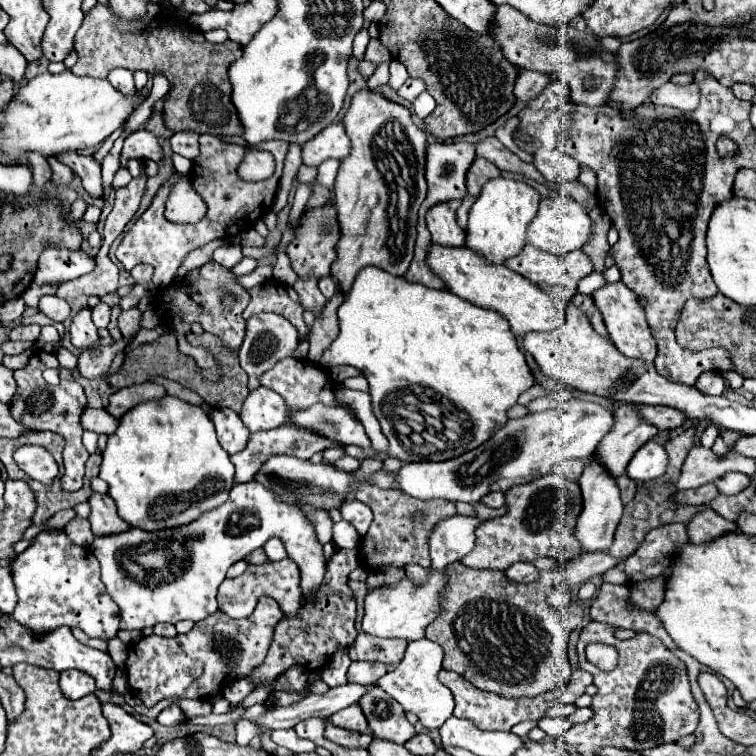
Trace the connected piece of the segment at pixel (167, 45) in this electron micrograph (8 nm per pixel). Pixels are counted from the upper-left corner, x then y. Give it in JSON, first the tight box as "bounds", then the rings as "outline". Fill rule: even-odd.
{"bounds":[70,4,242,136],"outline":[[[96,4],[94,10],[84,18],[74,48],[78,52],[78,62],[70,68],[76,76],[106,78],[112,68],[162,72],[172,84],[172,96],[164,104],[166,126],[176,130],[192,130],[198,134],[228,134],[240,136],[240,122],[236,108],[230,100],[228,66],[242,56],[242,46],[228,40],[226,44],[210,44],[200,30],[184,26],[174,16],[160,16],[160,20],[150,20],[142,30],[134,34],[120,34],[112,30],[112,12]]]}

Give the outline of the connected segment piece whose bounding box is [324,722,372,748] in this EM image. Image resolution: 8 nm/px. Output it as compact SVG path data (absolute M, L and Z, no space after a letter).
M328 722L328 726L326 726L324 736L326 736L328 740L336 742L338 746L344 746L344 748L368 748L368 744L372 742L372 736L370 736L370 734L340 730L340 728L332 726L330 722Z

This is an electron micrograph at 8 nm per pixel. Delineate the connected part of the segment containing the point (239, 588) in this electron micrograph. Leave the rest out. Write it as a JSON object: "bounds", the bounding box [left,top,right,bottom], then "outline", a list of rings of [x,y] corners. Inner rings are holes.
{"bounds":[218,558,302,618],"outline":[[[284,558],[282,562],[266,562],[260,566],[248,566],[248,570],[238,576],[238,578],[226,578],[220,584],[220,594],[218,594],[218,610],[224,612],[230,618],[246,618],[260,596],[272,596],[278,600],[280,608],[288,616],[296,616],[296,612],[302,606],[302,596],[300,596],[300,572],[296,564],[292,564],[290,558]]]}

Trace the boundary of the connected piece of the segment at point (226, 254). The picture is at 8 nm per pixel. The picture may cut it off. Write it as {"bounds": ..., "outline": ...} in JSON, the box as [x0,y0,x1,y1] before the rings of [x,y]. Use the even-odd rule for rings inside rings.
{"bounds":[212,244,244,268],"outline":[[[238,244],[220,246],[220,248],[214,252],[214,256],[212,256],[212,260],[216,260],[218,264],[222,264],[222,266],[226,266],[226,268],[234,268],[242,258],[244,258],[244,256],[242,256],[242,246],[238,246]]]}

